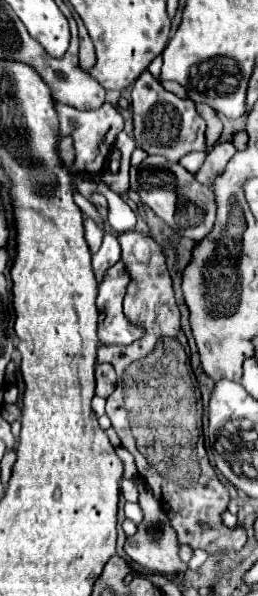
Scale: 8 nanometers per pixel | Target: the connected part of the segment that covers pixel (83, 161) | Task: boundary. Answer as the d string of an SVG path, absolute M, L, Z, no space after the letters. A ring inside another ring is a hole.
M55 104L55 110L59 116L59 136L73 134L73 148L75 148L75 162L71 164L73 174L103 172L107 154L109 154L111 146L115 144L117 134L123 130L123 116L111 104L103 104L99 110L77 110L77 108L71 108L65 104ZM71 120L77 122L75 128L71 128Z

